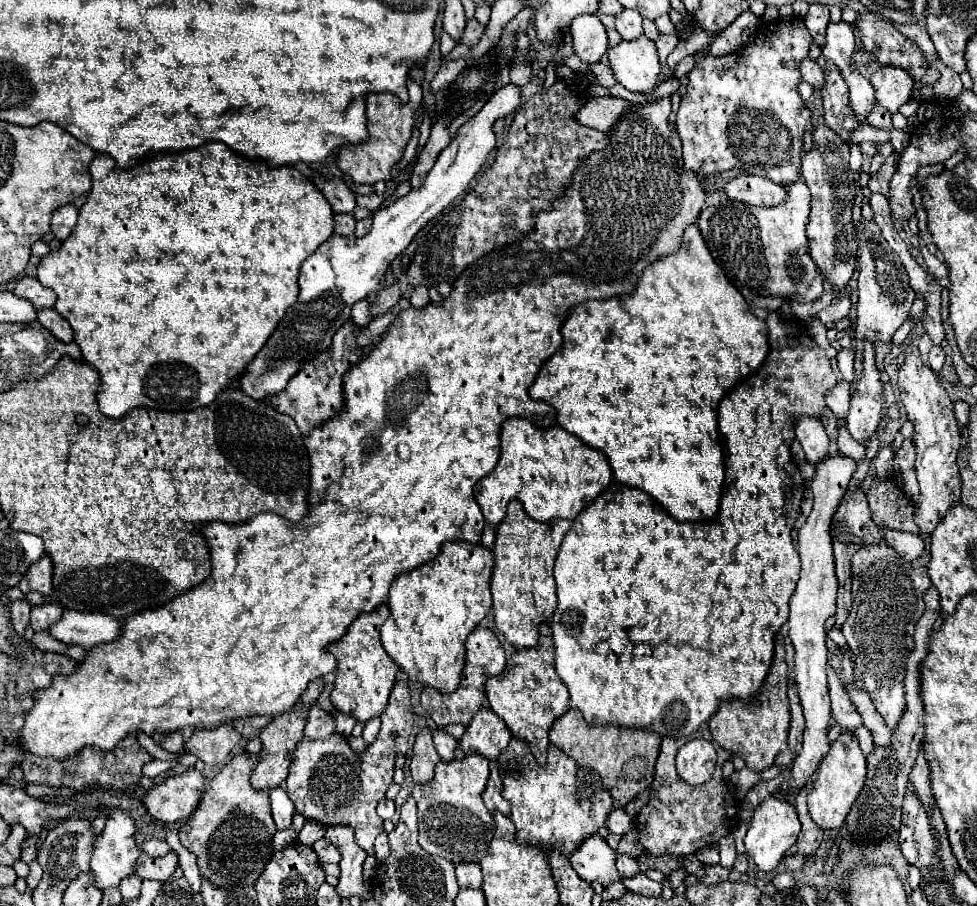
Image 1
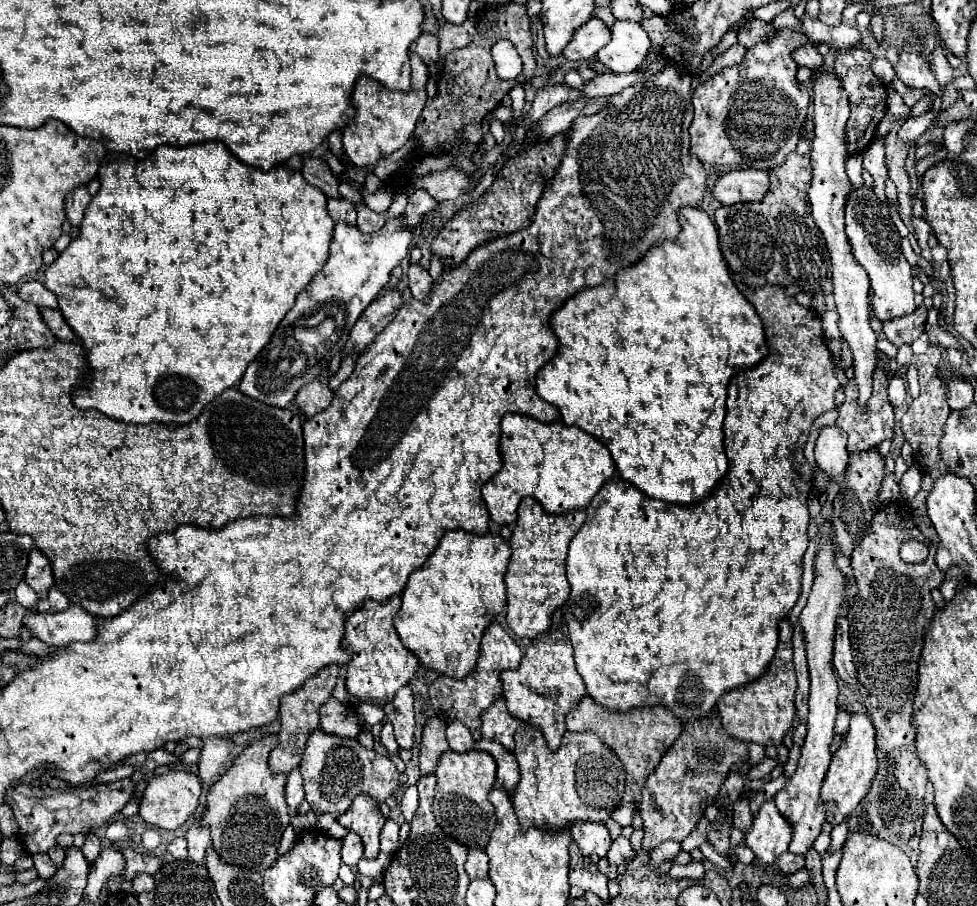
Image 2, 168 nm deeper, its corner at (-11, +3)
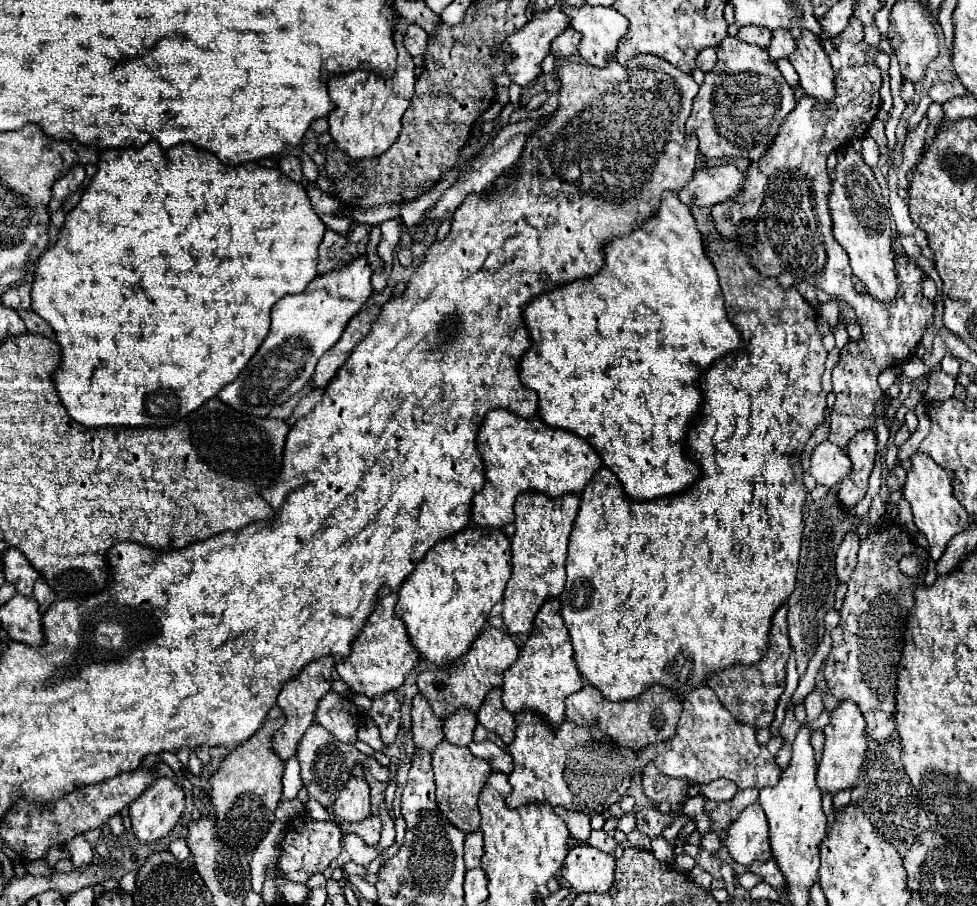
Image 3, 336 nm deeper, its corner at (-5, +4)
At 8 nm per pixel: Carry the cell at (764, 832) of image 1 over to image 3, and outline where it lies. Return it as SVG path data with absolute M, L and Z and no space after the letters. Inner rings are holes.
M758 802L750 804L738 820L728 826L728 836L724 840L732 858L744 866L750 866L756 860L772 858L768 820Z

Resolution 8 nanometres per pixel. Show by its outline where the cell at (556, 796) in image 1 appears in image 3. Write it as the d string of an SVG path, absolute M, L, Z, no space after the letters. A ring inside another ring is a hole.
M530 710L516 714L516 736L508 746L508 752L514 758L514 770L512 774L508 774L508 782L512 786L512 792L506 798L508 808L548 802L552 808L562 806L566 810L584 812L588 816L602 814L626 794L632 780L632 770L636 768L636 752L616 746L596 726L582 728L566 720L560 728L550 728L550 724L546 724L536 712Z

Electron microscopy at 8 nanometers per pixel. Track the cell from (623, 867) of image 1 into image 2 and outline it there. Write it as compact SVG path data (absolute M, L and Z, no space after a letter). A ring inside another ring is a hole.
M620 835L618 841L614 841L608 851L608 861L610 861L610 865L620 865L628 859L634 859L634 849L632 849L630 841Z

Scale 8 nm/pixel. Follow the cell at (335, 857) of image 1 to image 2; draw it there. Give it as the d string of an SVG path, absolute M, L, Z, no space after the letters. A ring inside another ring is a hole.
M348 833L344 839L344 845L342 845L342 863L350 865L350 867L356 867L356 863L364 857L364 847L362 847L362 841L356 833Z

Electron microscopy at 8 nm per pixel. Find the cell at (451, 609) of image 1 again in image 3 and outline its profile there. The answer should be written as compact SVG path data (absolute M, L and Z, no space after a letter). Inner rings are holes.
M468 526L456 532L456 538L446 538L426 552L424 560L404 580L394 616L404 622L410 644L420 656L438 666L454 662L470 650L492 606L502 600L510 572L510 542L504 532Z

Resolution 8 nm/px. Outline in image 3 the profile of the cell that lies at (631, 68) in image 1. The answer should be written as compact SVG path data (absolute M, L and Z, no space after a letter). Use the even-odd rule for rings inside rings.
M568 6L570 24L582 32L580 56L598 68L606 68L618 50L618 44L628 32L628 20L614 8L606 6Z

